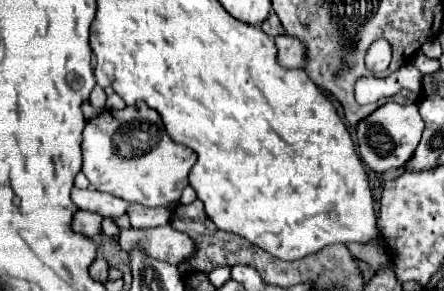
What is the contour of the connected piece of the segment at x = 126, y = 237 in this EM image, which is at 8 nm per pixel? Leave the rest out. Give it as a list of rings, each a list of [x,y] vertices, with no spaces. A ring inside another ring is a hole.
[[[169,224],[145,230],[121,230],[119,244],[125,252],[141,248],[143,252],[147,252],[147,256],[169,264],[181,264],[193,252],[193,240],[183,232],[177,232]]]

